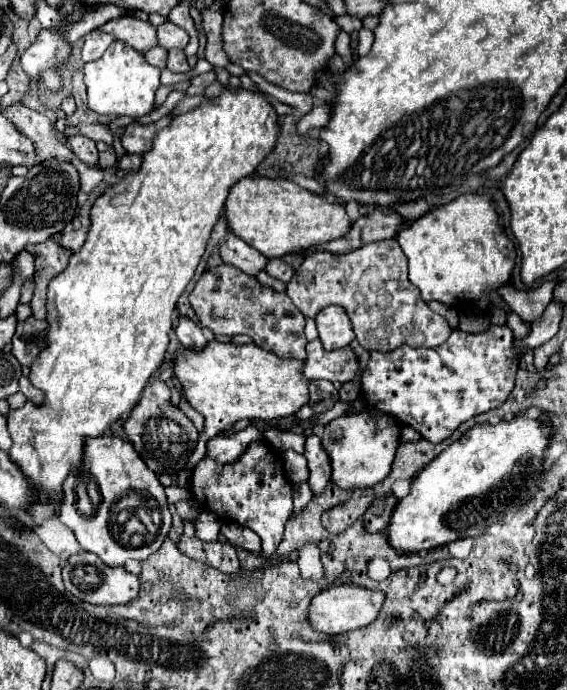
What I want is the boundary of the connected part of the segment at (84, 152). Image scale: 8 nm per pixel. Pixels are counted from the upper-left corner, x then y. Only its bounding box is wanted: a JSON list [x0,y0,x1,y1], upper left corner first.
[68,135,100,167]

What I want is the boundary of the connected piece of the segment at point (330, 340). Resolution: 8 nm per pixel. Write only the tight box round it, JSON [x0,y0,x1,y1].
[316,305,356,351]

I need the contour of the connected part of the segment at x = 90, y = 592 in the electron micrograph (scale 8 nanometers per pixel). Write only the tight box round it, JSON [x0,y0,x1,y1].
[62,553,140,605]

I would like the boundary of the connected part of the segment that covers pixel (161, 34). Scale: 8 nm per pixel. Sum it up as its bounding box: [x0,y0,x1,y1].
[158,21,190,49]

